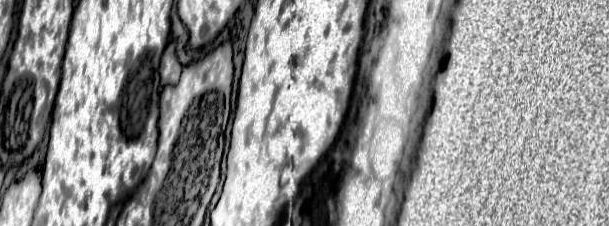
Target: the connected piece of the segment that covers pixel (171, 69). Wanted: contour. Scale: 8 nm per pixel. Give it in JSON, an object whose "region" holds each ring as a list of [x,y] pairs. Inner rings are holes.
{"region":[[[174,39],[168,43],[164,55],[162,55],[162,63],[160,63],[160,77],[162,77],[162,85],[176,85],[180,81],[180,73],[182,73],[182,65],[176,59],[174,53]]]}

